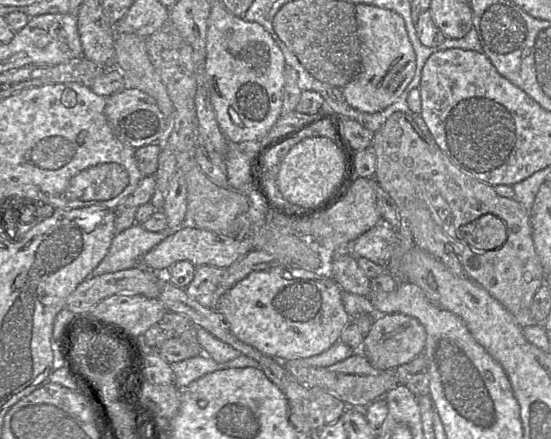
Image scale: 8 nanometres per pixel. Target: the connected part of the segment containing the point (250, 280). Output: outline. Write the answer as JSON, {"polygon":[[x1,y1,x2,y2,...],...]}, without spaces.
{"polygon":[[297,267,250,273,222,295,216,311,240,341,279,361,309,358,326,351,351,322,343,306,342,289,329,273]]}

